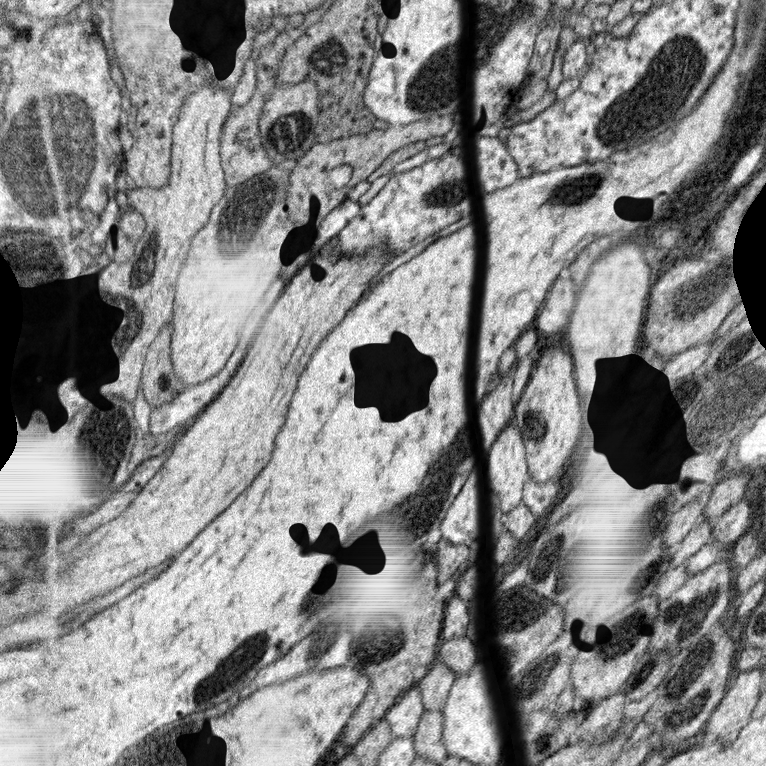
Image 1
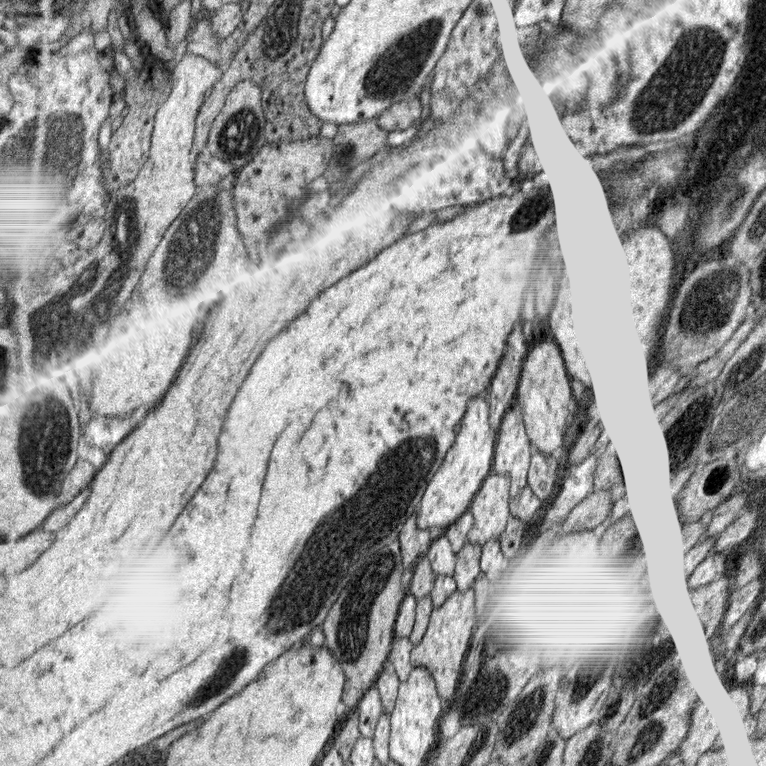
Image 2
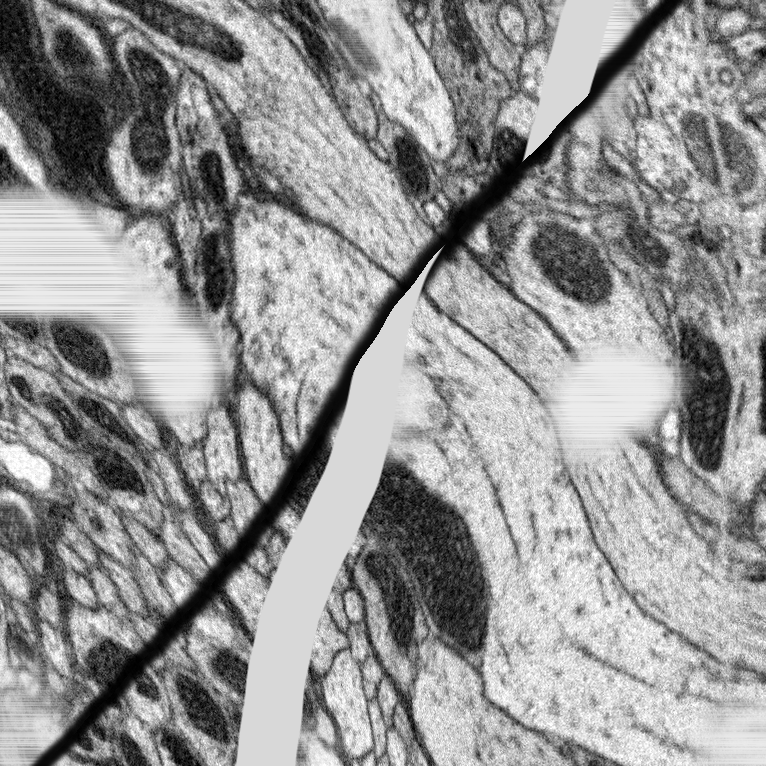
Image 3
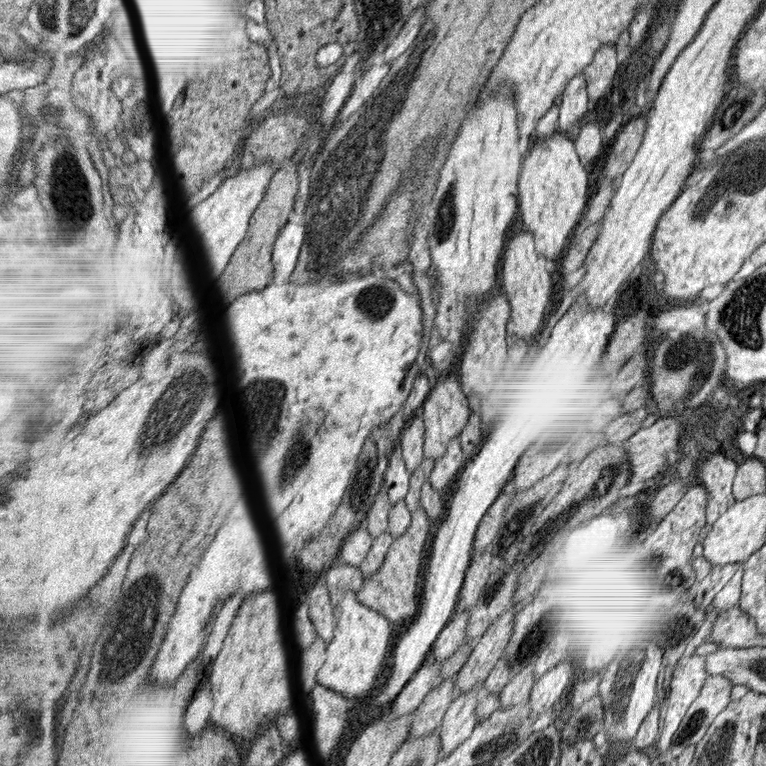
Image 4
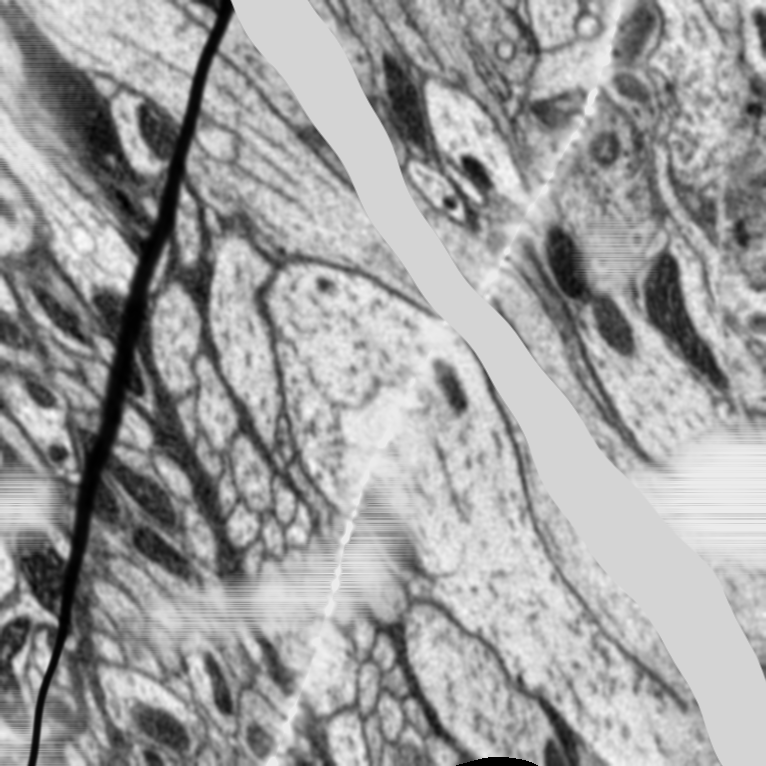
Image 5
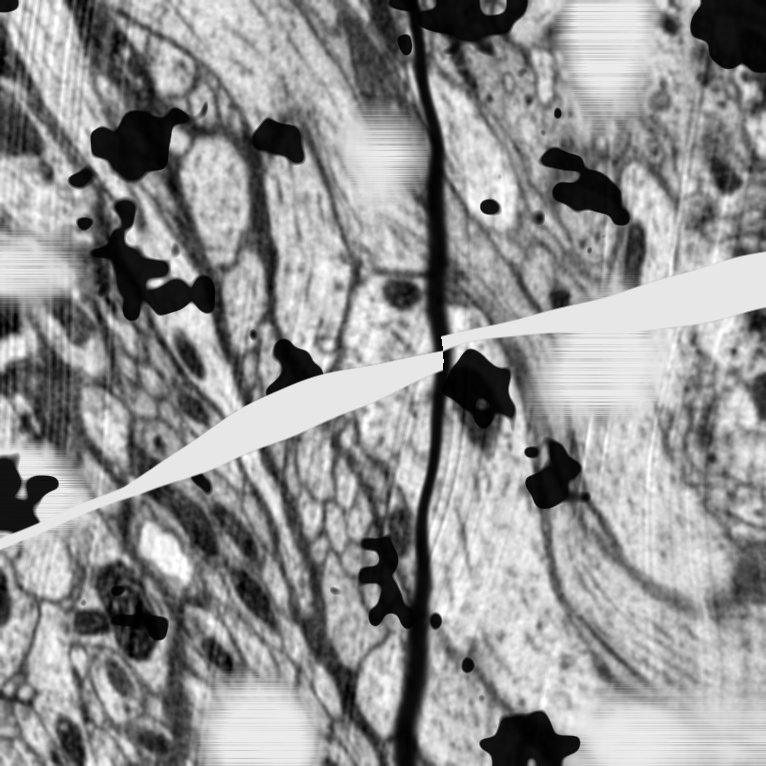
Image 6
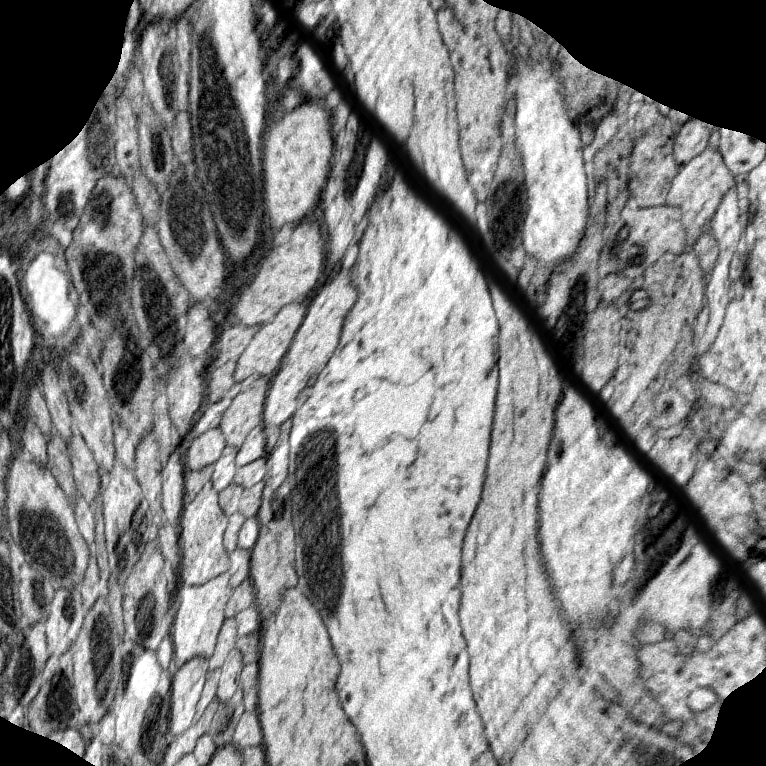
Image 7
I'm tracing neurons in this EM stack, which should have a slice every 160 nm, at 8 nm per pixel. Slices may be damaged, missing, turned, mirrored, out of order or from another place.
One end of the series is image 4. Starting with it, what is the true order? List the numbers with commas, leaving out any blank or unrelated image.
4, 6, 5, 7, 3, 2, 1

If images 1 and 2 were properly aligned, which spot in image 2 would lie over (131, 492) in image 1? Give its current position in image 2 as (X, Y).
(87, 505)

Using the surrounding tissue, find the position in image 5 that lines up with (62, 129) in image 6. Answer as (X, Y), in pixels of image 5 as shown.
(34, 172)

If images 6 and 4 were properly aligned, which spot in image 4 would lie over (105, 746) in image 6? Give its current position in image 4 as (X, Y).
(659, 703)

